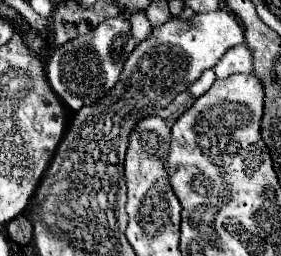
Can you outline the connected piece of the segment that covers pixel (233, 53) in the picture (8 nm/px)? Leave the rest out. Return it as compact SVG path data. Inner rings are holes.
M246 45L232 47L214 67L214 73L218 79L226 79L234 73L252 73L254 69L254 57Z

